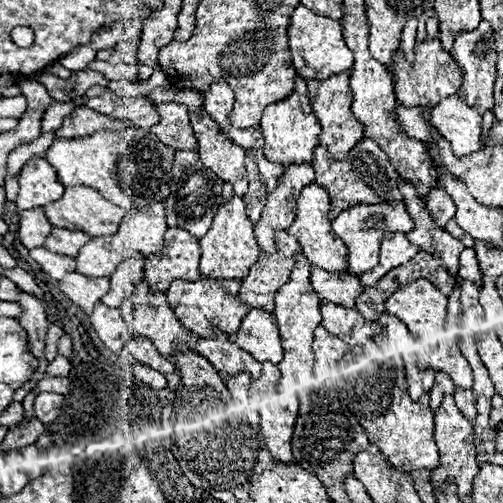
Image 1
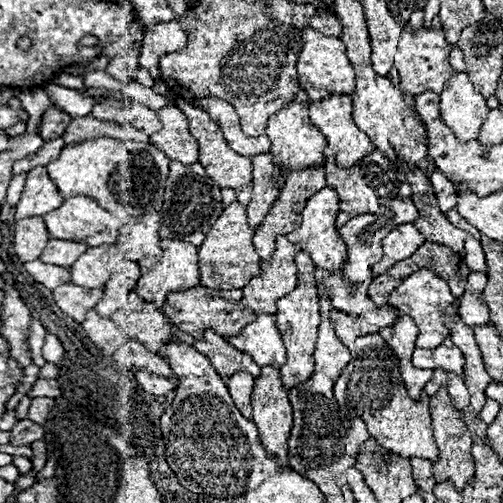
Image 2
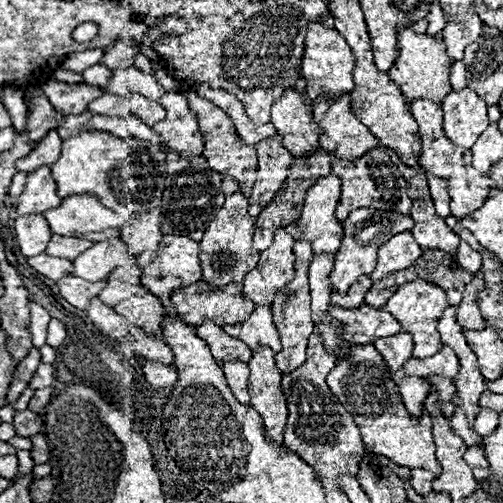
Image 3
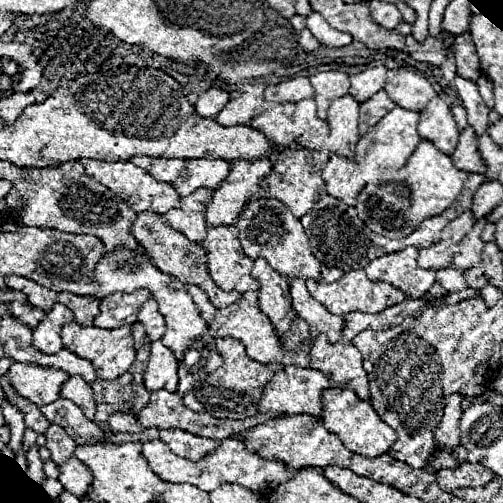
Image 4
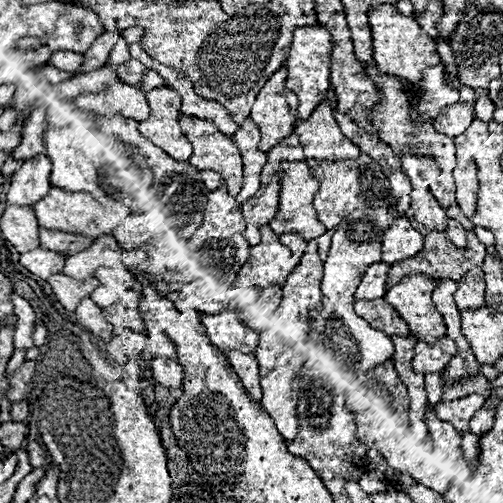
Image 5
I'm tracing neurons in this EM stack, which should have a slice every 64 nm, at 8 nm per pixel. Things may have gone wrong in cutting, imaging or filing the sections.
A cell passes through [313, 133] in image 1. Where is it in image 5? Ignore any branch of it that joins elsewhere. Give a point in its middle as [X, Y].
[275, 111]

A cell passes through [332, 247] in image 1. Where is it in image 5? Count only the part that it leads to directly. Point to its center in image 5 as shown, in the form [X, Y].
[295, 213]

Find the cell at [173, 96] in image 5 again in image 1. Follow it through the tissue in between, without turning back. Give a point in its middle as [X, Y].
[174, 131]

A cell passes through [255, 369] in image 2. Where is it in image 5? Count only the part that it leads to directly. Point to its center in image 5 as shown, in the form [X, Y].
[226, 332]

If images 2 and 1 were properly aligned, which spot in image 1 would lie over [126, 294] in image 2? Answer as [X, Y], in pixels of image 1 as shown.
[131, 283]

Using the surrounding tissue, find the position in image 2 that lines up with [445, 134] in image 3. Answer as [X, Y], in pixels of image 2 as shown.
[445, 122]

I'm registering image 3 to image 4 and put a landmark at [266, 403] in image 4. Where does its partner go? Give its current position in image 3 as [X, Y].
[367, 150]

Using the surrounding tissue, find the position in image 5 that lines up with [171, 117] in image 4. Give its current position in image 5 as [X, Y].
[204, 398]

